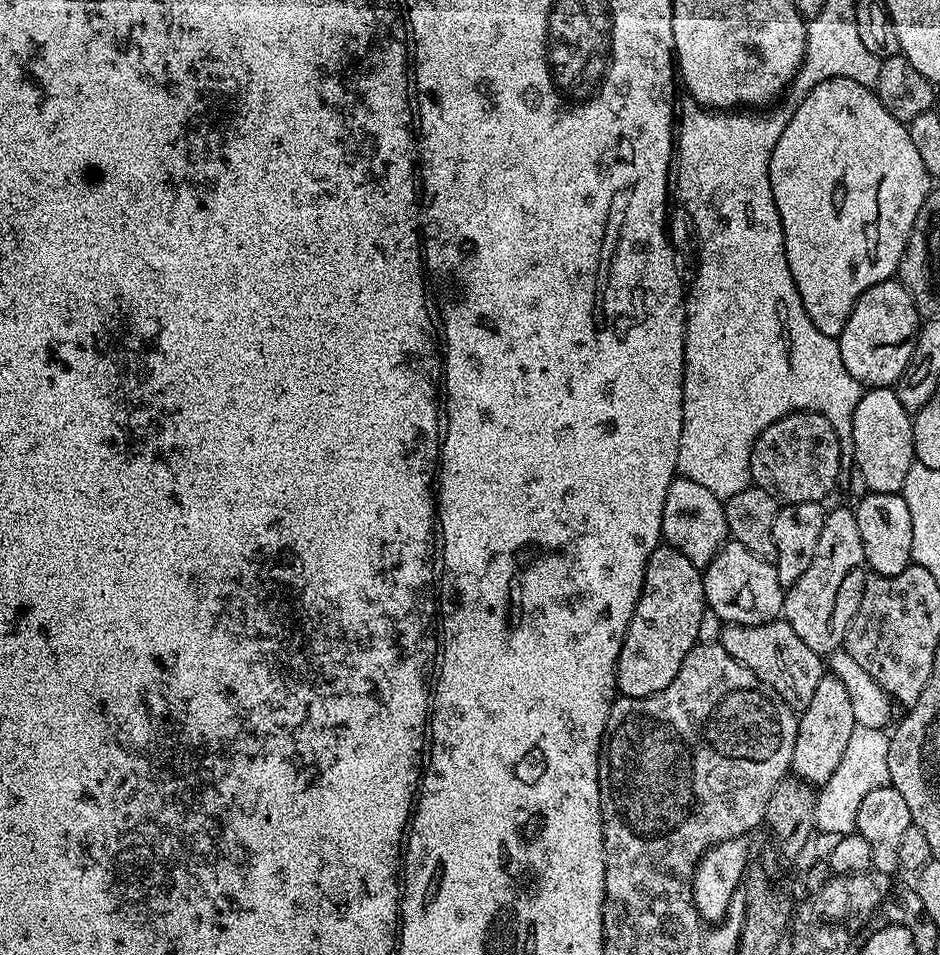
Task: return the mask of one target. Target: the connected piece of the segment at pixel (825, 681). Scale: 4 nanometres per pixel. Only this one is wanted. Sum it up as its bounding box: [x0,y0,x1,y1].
[791,674,857,786]

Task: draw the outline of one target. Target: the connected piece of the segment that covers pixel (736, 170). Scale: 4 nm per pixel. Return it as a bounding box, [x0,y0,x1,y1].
[674,98,862,498]

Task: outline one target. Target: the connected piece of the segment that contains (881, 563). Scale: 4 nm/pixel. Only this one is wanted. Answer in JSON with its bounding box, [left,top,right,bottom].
[854,492,914,576]

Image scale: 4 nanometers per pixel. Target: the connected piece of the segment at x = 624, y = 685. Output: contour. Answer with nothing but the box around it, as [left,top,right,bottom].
[616,546,706,698]

